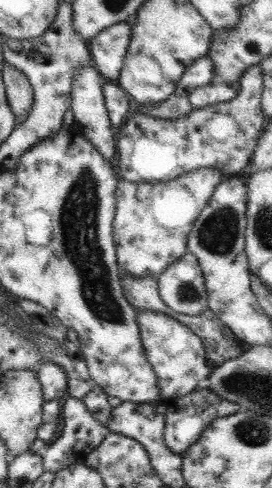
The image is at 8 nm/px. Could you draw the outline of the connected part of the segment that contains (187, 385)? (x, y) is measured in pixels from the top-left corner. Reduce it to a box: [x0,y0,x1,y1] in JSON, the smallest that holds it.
[136,308,216,401]

